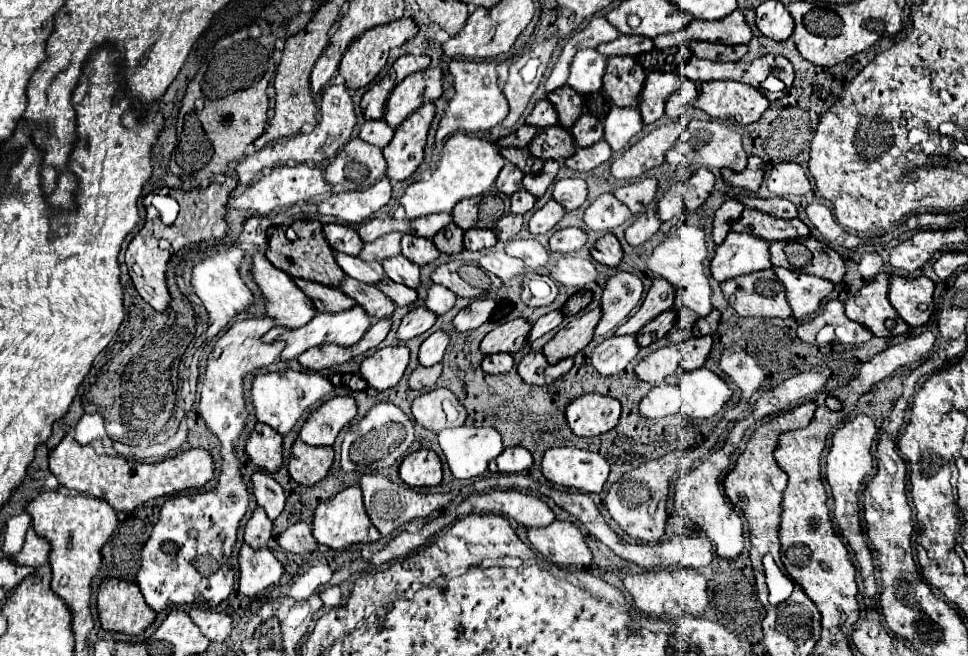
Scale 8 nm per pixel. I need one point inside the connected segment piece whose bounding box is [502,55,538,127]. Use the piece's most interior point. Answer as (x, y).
(518, 93)

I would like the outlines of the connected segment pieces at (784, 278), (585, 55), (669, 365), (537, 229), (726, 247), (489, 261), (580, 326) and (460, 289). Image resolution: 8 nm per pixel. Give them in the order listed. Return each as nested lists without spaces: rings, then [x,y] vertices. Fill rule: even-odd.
[[[774,267],[774,273],[780,277],[780,281],[786,287],[786,299],[792,307],[792,317],[796,321],[816,313],[820,307],[820,301],[828,297],[834,289],[830,281],[822,277],[806,275],[804,271]]]
[[[596,49],[578,51],[578,55],[574,55],[572,65],[570,65],[568,85],[572,89],[576,89],[580,95],[600,91],[606,61],[608,61],[608,57],[598,53]]]
[[[666,345],[654,351],[652,355],[648,355],[644,361],[640,361],[636,365],[636,375],[648,383],[660,383],[668,375],[674,375],[678,371],[678,367],[682,365],[680,361],[682,361],[682,353],[678,345]]]
[[[550,199],[542,209],[538,209],[530,219],[530,233],[548,233],[566,215],[566,209]]]
[[[730,231],[722,245],[716,247],[716,257],[712,259],[712,277],[718,283],[728,279],[754,273],[760,269],[772,269],[770,263],[770,243],[748,235]]]
[[[488,251],[480,257],[480,267],[488,273],[498,275],[502,281],[510,281],[526,273],[526,263],[522,259],[510,257],[504,251]]]
[[[592,309],[588,313],[584,313],[582,317],[576,317],[574,321],[570,321],[564,329],[560,329],[546,345],[544,345],[544,355],[548,359],[548,363],[558,363],[564,357],[574,357],[578,351],[582,351],[590,341],[592,341],[592,333],[594,327],[598,325],[602,317],[600,309]]]
[[[446,263],[446,265],[438,265],[438,269],[432,273],[432,281],[438,285],[448,287],[450,291],[454,291],[458,297],[468,297],[468,299],[476,299],[480,295],[478,289],[474,289],[472,285],[468,285],[454,269],[454,265]]]

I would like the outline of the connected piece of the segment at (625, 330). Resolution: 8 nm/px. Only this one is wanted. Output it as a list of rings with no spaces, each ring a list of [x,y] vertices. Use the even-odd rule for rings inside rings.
[[[656,277],[650,291],[646,293],[646,299],[640,305],[640,309],[616,329],[616,335],[636,335],[648,321],[652,321],[662,311],[670,309],[674,305],[674,299],[676,299],[676,295],[674,295],[672,283]]]

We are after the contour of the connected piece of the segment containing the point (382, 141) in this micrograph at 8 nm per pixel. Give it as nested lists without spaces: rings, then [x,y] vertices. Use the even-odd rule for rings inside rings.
[[[378,119],[378,121],[366,121],[362,127],[360,127],[360,139],[364,139],[366,143],[370,145],[376,145],[376,147],[386,147],[394,137],[394,131],[390,129],[390,125],[384,121],[384,119]]]

